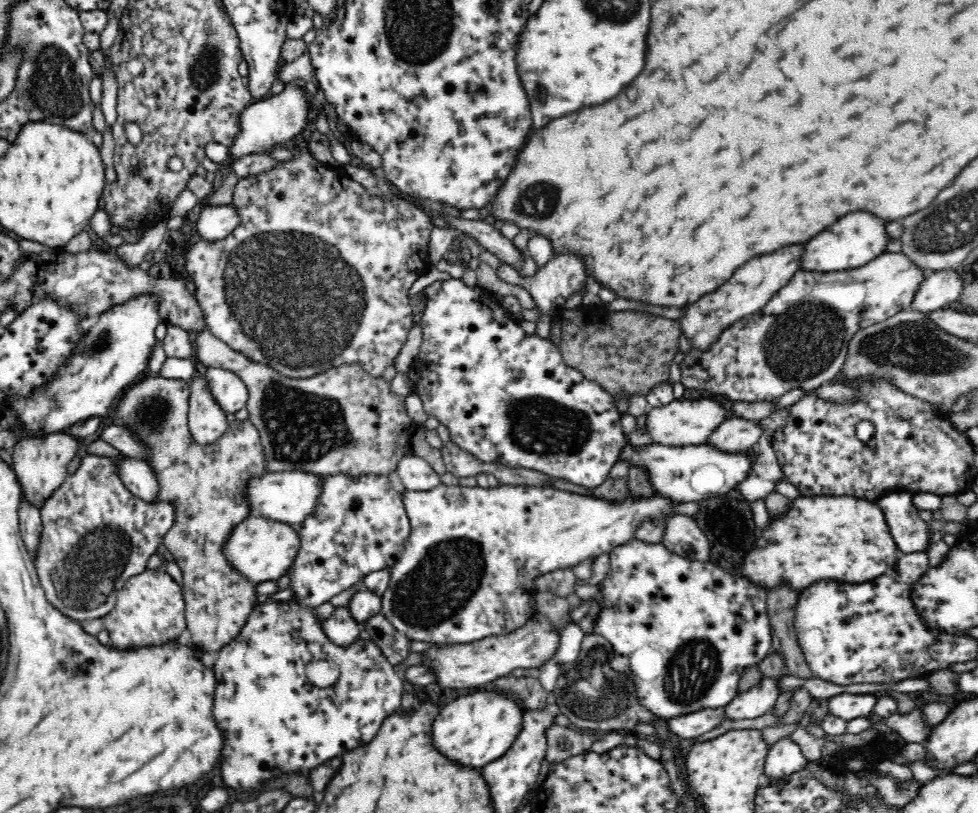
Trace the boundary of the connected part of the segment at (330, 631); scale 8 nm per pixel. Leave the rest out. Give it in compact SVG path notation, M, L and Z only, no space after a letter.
M348 606L336 607L332 615L322 621L322 629L326 636L344 648L360 640L361 624L354 620Z

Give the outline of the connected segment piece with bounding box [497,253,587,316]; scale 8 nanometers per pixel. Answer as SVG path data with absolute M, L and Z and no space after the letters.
M558 253L553 255L549 262L540 270L536 272L534 276L528 278L521 278L521 275L510 265L502 263L501 267L497 270L497 276L504 280L504 282L519 286L527 290L532 299L534 299L535 306L541 310L542 313L554 315L556 312L564 308L566 304L566 299L578 292L584 287L586 282L585 274L585 263L578 257L578 255L572 253Z

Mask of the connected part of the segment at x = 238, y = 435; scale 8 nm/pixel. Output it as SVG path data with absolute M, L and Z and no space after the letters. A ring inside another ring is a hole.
M145 373L116 398L112 414L108 415L108 418L112 418L113 424L127 426L135 438L142 440L141 444L149 448L151 459L147 463L154 471L159 485L157 502L171 502L175 508L176 522L166 531L163 544L173 554L183 574L185 619L192 638L191 645L194 645L202 656L208 654L213 658L216 652L241 633L250 612L258 604L254 589L256 585L248 581L248 578L242 577L234 567L230 567L228 559L222 553L222 544L228 540L236 524L250 517L250 503L244 497L244 488L267 472L266 457L260 445L260 431L249 418L232 421L228 430L211 445L196 442L190 433L187 419L189 385L189 381Z

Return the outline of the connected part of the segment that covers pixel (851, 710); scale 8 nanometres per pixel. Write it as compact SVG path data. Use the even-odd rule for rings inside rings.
M838 694L828 700L828 711L843 720L851 721L855 718L867 717L874 711L877 698L868 694Z

